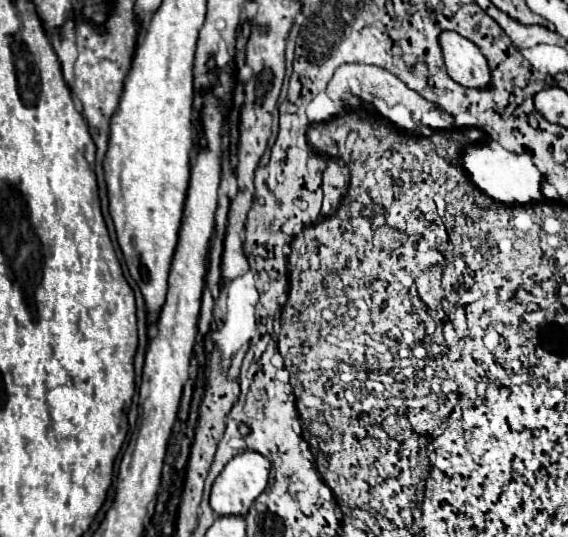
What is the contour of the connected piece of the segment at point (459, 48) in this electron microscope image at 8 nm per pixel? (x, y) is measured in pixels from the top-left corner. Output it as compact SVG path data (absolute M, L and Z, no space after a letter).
M455 31L441 33L439 43L443 49L447 73L453 81L463 87L473 87L481 91L491 87L491 69L475 43Z

